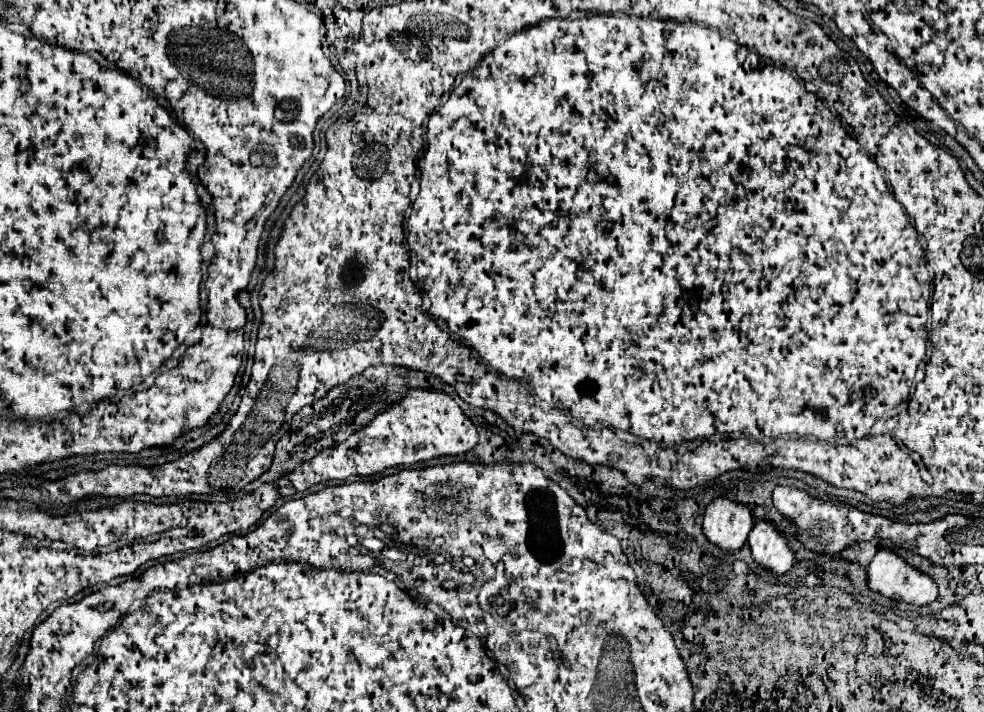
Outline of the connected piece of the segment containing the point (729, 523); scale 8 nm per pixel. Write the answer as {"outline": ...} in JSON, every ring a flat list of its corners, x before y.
{"outline":[[726,498,708,504,704,512,702,532,722,552,736,552,744,546,752,530,752,510]]}

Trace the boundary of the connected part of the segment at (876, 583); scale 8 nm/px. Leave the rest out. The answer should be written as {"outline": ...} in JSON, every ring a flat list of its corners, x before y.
{"outline":[[880,550,868,566,868,590,892,600,926,606,936,600,938,586,924,572,914,570,890,550]]}

